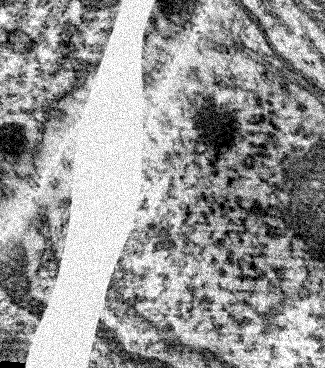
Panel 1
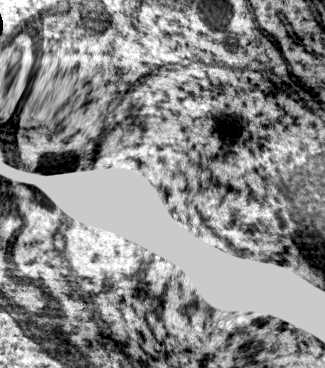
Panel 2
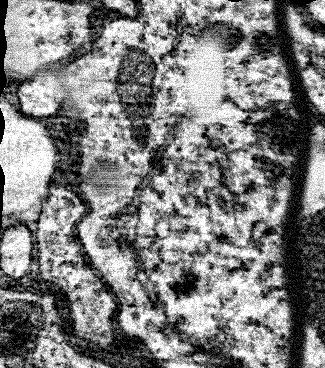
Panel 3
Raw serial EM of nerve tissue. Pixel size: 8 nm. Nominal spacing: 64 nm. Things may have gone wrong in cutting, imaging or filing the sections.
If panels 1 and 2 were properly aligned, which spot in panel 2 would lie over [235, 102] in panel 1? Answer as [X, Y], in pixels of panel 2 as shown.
[246, 108]

